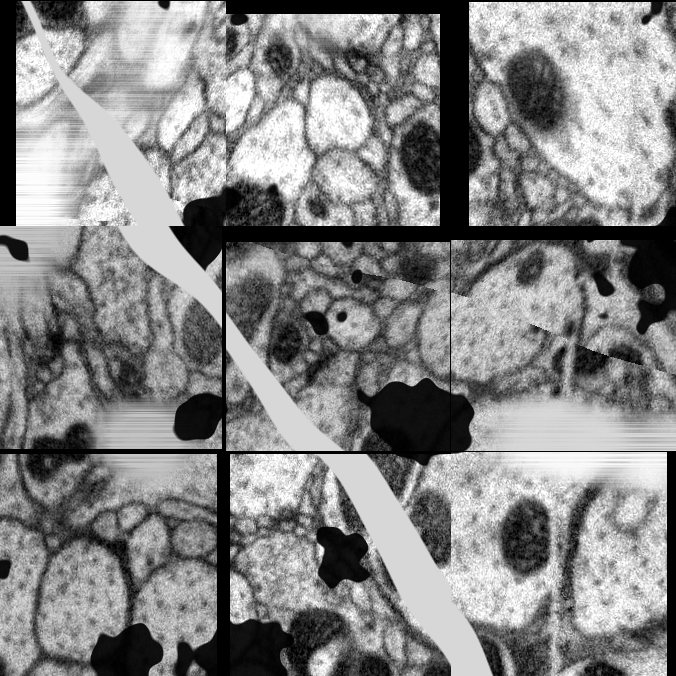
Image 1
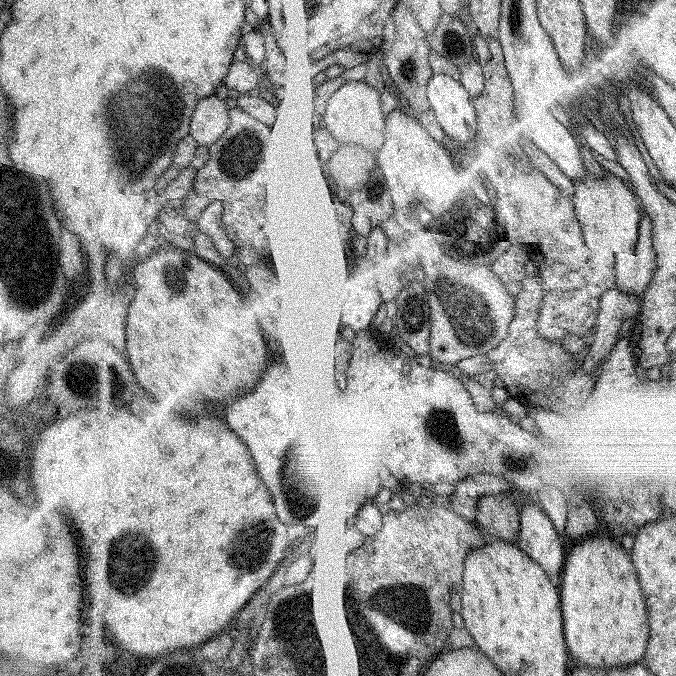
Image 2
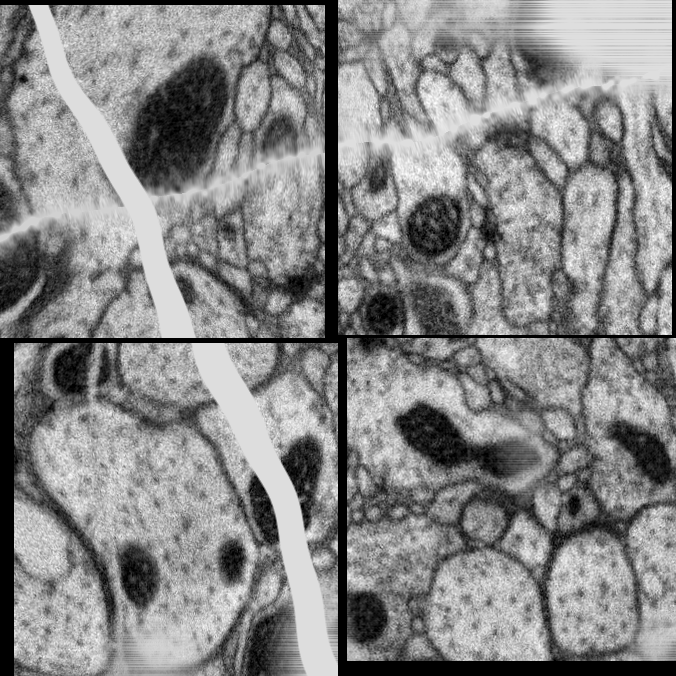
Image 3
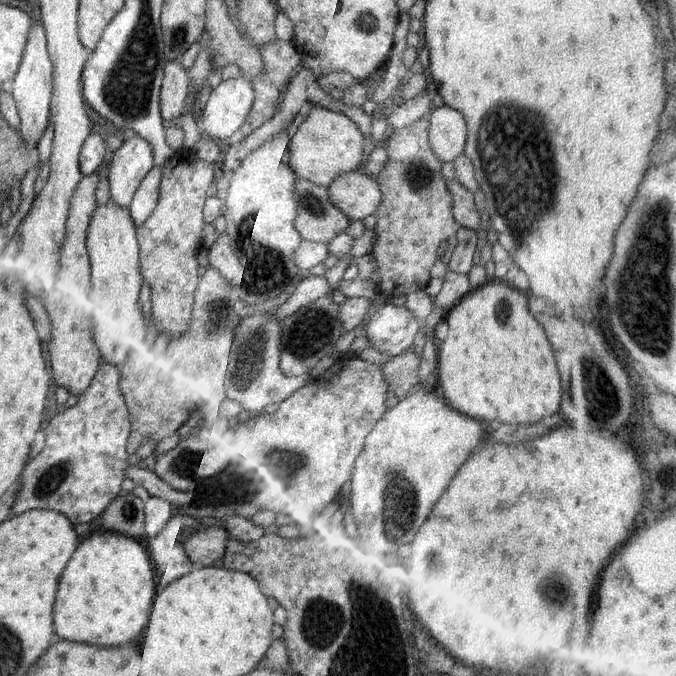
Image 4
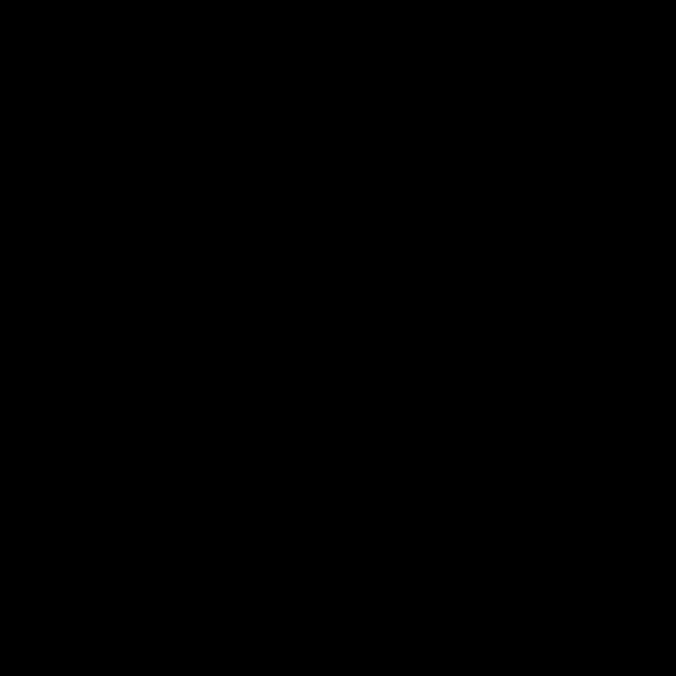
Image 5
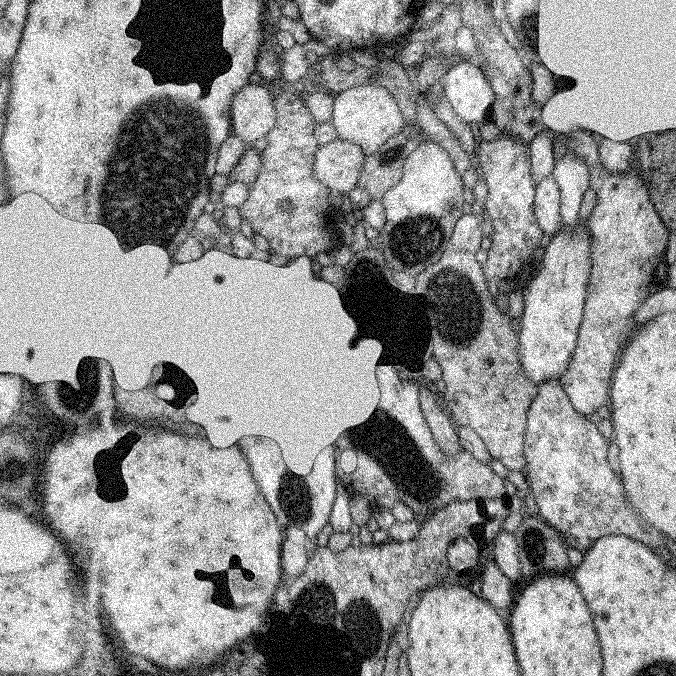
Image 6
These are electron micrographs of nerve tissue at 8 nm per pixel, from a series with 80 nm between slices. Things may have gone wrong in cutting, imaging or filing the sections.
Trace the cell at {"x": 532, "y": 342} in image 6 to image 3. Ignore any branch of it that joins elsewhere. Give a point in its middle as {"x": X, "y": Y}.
{"x": 592, "y": 194}

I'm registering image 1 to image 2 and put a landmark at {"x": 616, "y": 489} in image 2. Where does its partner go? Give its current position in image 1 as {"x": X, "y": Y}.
{"x": 67, "y": 500}

